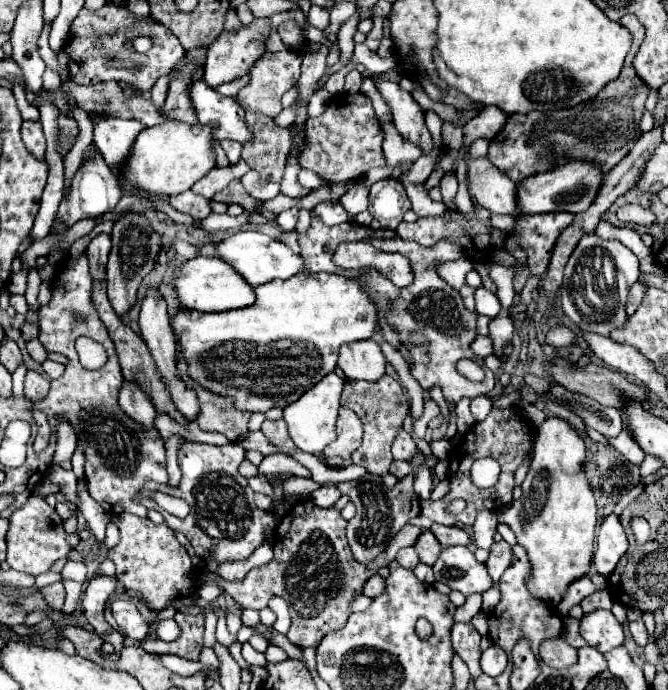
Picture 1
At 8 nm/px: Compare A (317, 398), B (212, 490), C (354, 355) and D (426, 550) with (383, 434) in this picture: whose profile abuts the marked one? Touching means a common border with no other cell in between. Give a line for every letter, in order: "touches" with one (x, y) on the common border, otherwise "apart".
A: touches (341, 394)
B: apart
C: touches (365, 379)
D: apart

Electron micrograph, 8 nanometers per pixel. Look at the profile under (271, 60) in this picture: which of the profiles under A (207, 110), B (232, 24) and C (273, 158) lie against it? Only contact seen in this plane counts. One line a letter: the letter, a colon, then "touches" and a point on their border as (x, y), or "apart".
A: touches (239, 105)
B: apart
C: touches (260, 114)

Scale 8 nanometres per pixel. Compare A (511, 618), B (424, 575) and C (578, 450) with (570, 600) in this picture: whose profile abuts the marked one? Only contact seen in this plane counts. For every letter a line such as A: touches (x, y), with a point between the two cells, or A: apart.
A: touches (558, 612)
B: apart
C: touches (568, 586)

